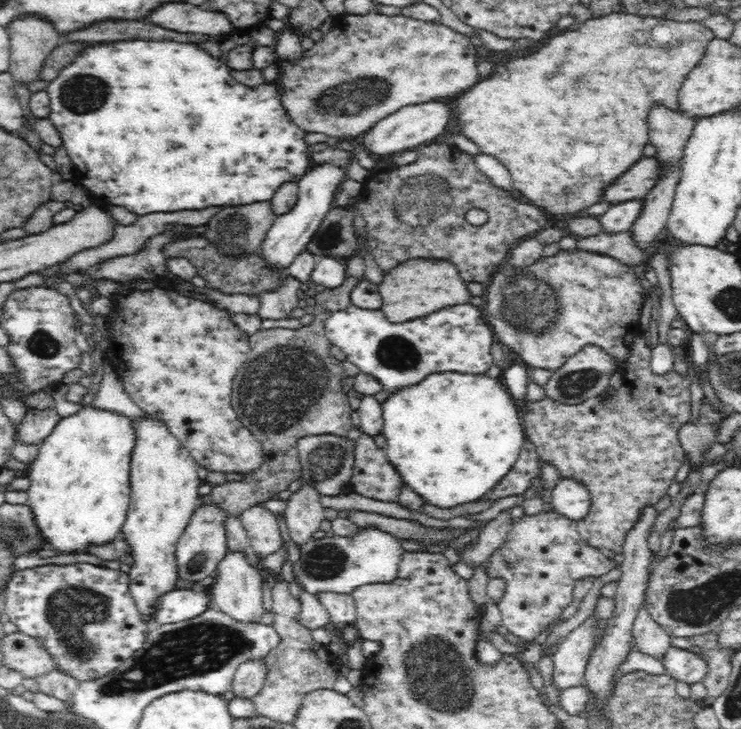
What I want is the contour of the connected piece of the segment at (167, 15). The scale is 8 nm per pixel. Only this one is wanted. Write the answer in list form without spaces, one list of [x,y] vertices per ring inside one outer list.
[[[168,2],[156,8],[150,16],[150,22],[186,34],[210,34],[221,36],[232,34],[232,23],[222,16],[222,12],[206,12],[192,4],[184,2]]]

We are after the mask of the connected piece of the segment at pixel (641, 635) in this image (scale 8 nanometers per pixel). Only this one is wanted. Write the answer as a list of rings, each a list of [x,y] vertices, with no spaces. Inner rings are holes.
[[[647,600],[640,604],[631,631],[638,651],[660,659],[672,645],[671,636],[652,618],[648,605]]]

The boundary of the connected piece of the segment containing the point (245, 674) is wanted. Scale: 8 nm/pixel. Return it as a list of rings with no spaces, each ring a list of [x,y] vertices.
[[[250,658],[242,662],[236,669],[231,690],[235,696],[242,698],[253,698],[253,696],[264,686],[267,679],[269,666],[263,658]]]

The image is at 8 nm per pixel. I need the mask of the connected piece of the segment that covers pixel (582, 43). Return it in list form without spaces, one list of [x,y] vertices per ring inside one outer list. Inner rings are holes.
[[[612,13],[603,18],[593,17],[570,30],[564,30],[550,36],[546,42],[539,46],[535,53],[525,57],[513,58],[495,65],[492,76],[481,78],[481,80],[467,92],[462,93],[456,100],[456,122],[460,126],[460,133],[470,138],[480,148],[480,152],[489,154],[500,160],[511,174],[515,190],[522,192],[524,199],[532,205],[544,208],[551,214],[572,214],[586,206],[592,206],[600,202],[602,190],[612,184],[620,174],[626,172],[632,164],[643,157],[643,148],[649,143],[646,116],[654,102],[661,102],[669,106],[670,110],[678,111],[678,92],[686,80],[689,72],[696,68],[704,58],[708,43],[714,39],[714,33],[704,28],[699,22],[679,22],[659,17],[638,17],[628,14]],[[556,74],[556,80],[546,80],[546,76]]]

